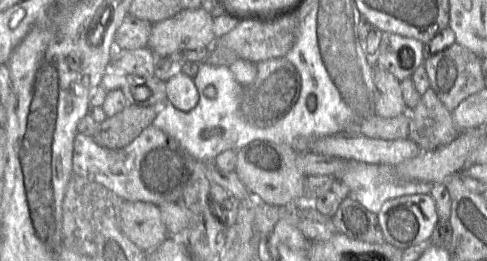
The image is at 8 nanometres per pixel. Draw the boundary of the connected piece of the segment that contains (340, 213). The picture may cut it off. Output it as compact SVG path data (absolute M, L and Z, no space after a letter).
M350 196L340 202L331 219L336 232L348 238L376 244L385 242L377 215Z

